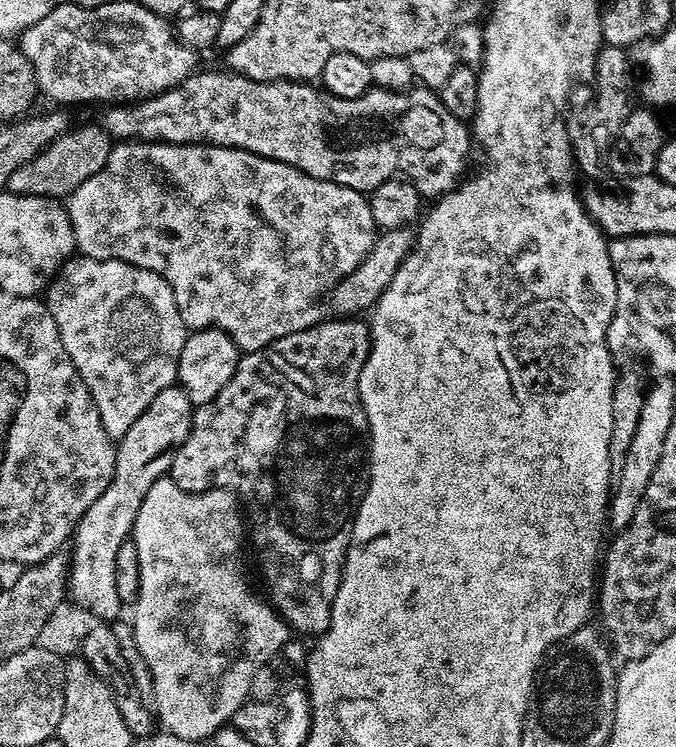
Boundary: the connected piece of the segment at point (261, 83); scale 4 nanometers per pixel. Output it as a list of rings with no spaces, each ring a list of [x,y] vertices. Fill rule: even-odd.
[[[223,70],[224,72],[203,72],[197,71],[195,74],[185,78],[178,86],[174,86],[170,90],[160,93],[158,96],[149,96],[147,100],[139,102],[116,102],[104,112],[104,120],[102,119],[102,127],[107,130],[108,135],[116,142],[163,142],[166,144],[216,144],[219,148],[241,148],[247,152],[253,152],[259,156],[265,156],[271,160],[278,162],[286,162],[290,166],[294,166],[298,170],[302,170],[306,174],[310,174],[319,180],[329,180],[335,184],[341,184],[347,188],[353,188],[359,192],[368,194],[378,186],[382,186],[387,180],[393,179],[397,175],[399,168],[404,168],[408,164],[408,159],[414,156],[413,149],[401,147],[396,144],[396,139],[388,140],[388,144],[384,144],[384,140],[380,140],[380,144],[376,144],[376,136],[372,136],[372,132],[368,132],[368,108],[372,108],[372,104],[376,104],[376,112],[384,112],[384,100],[364,100],[364,104],[360,104],[360,99],[354,98],[347,100],[346,98],[338,98],[329,95],[327,91],[321,90],[319,87],[313,86],[308,82],[299,80],[251,80],[245,76],[239,76],[238,73],[231,70]]]

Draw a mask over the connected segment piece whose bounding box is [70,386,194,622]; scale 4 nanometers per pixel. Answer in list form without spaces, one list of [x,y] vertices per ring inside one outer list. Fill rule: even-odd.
[[[173,386],[162,390],[150,406],[126,430],[126,434],[116,444],[116,465],[114,474],[102,490],[102,494],[82,514],[82,518],[77,522],[74,529],[74,539],[71,541],[72,556],[70,555],[70,600],[80,607],[84,607],[92,614],[96,615],[102,622],[112,622],[117,619],[116,615],[122,611],[122,605],[118,598],[118,589],[114,587],[114,558],[118,558],[118,546],[122,546],[124,540],[129,539],[132,535],[132,527],[136,525],[138,510],[156,480],[163,480],[171,473],[172,463],[176,457],[176,451],[186,442],[186,438],[192,429],[192,414],[194,406],[190,398],[184,393],[183,388]]]

